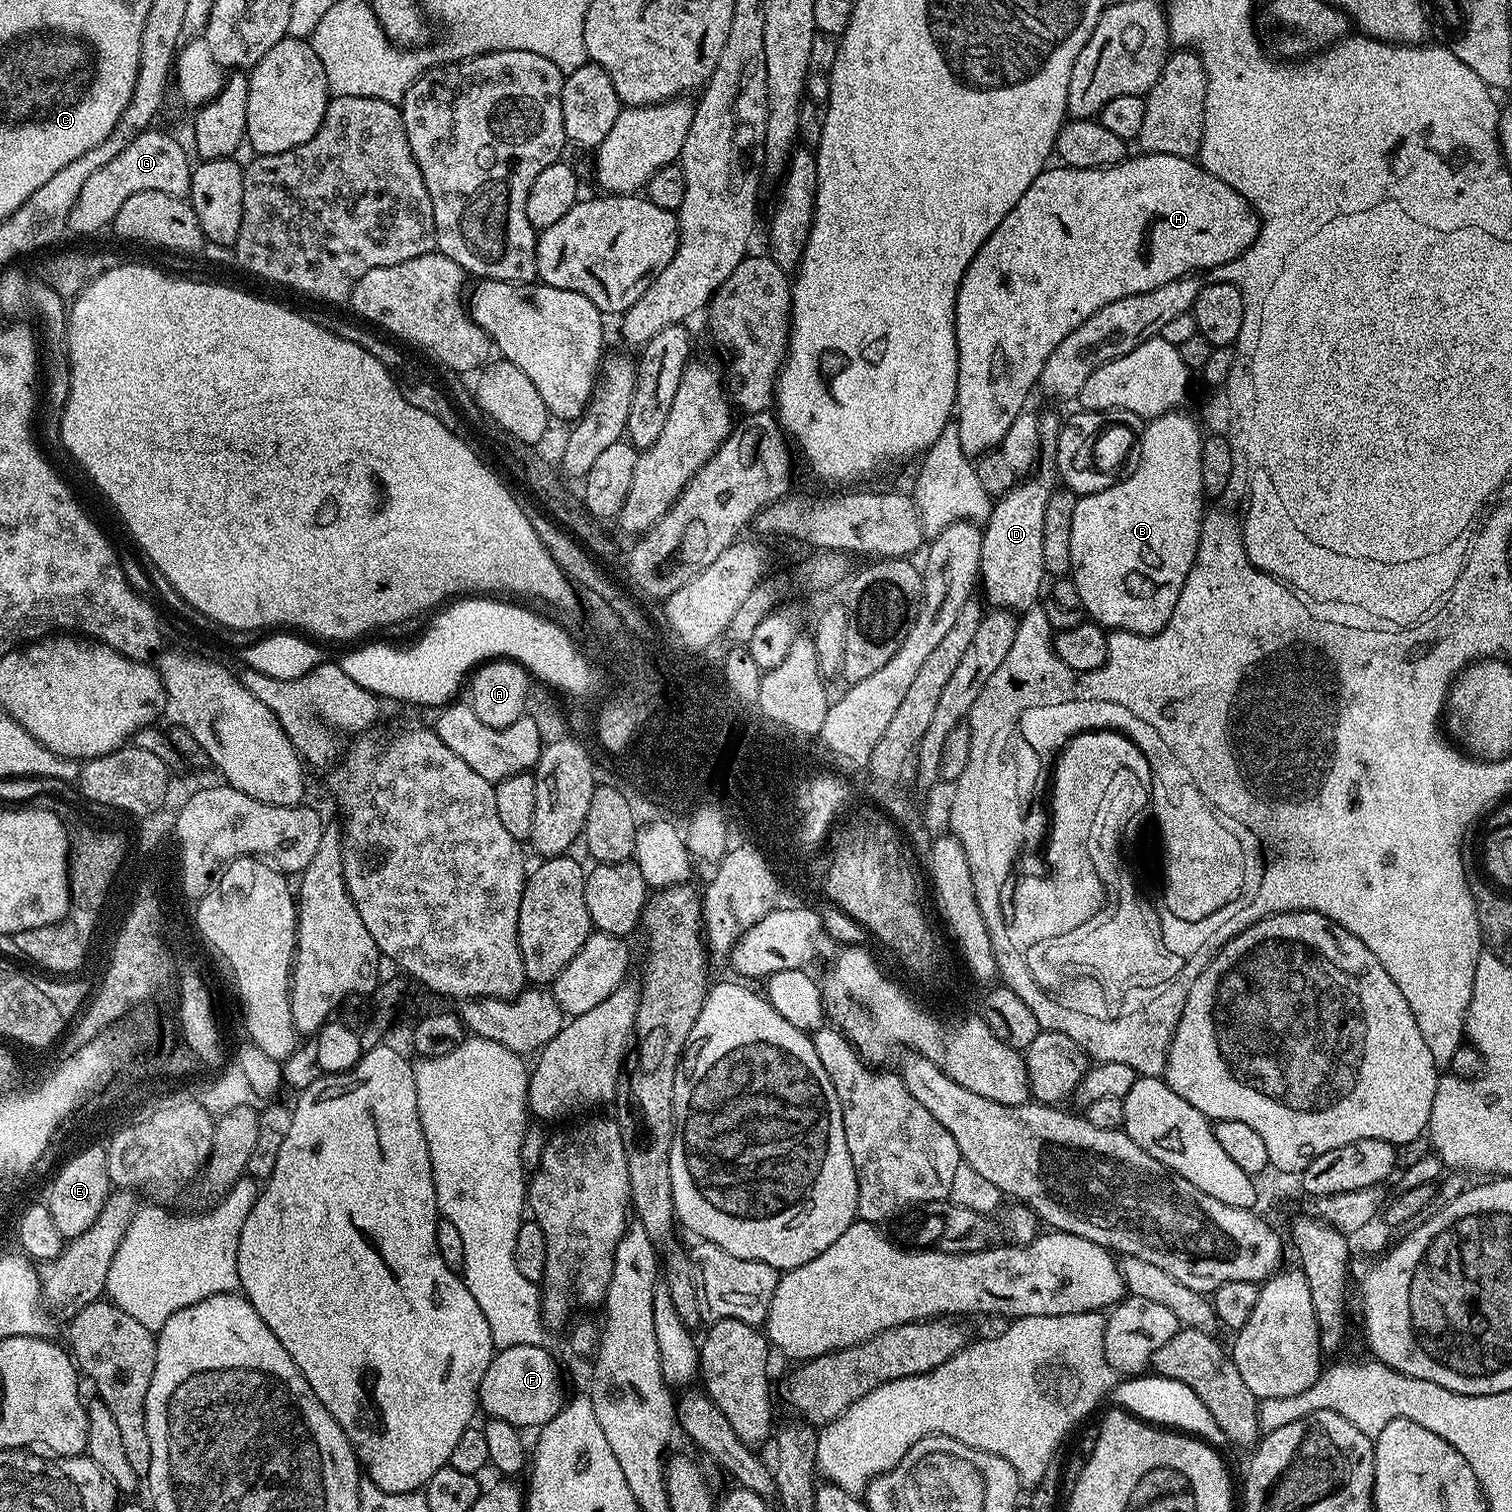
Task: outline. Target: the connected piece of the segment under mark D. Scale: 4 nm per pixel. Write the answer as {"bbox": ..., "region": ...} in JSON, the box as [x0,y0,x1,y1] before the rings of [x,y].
{"bbox":[978,412,1061,614],"region":[[[1052,412],[1040,416],[1038,467],[1031,475],[1016,482],[1007,493],[999,497],[993,503],[991,514],[983,521],[984,537],[978,584],[982,590],[984,587],[984,596],[992,603],[989,605],[993,609],[1011,610],[1020,614],[1041,599],[1042,589],[1046,584],[1042,562],[1042,521],[1046,511],[1046,498],[1050,498],[1058,476],[1056,443],[1061,423],[1061,417],[1056,417]]]}

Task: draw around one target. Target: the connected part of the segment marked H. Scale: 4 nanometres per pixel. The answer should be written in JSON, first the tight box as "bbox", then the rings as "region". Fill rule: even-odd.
{"bbox":[954,152,1260,458],"region":[[[1144,152],[1135,156],[1129,155],[1119,164],[1109,168],[1070,168],[1067,166],[1045,167],[1044,171],[1030,182],[1030,190],[1018,198],[1018,206],[998,222],[998,230],[986,238],[986,242],[978,250],[978,254],[970,262],[966,274],[960,283],[956,299],[956,345],[958,346],[958,386],[956,387],[956,406],[954,423],[958,426],[958,442],[962,442],[962,450],[966,455],[979,458],[984,453],[999,449],[1002,438],[1006,438],[1006,430],[1010,430],[1010,422],[1025,411],[1028,391],[1037,387],[1042,366],[1046,366],[1046,358],[1054,354],[1054,346],[1066,338],[1090,314],[1102,310],[1110,302],[1118,302],[1118,298],[1126,298],[1134,294],[1142,294],[1146,290],[1154,290],[1158,286],[1166,286],[1166,282],[1174,282],[1183,276],[1200,274],[1200,271],[1211,270],[1231,260],[1237,260],[1247,250],[1260,232],[1260,217],[1248,205],[1248,199],[1238,194],[1222,178],[1214,178],[1195,159],[1174,154],[1158,154]]]}

